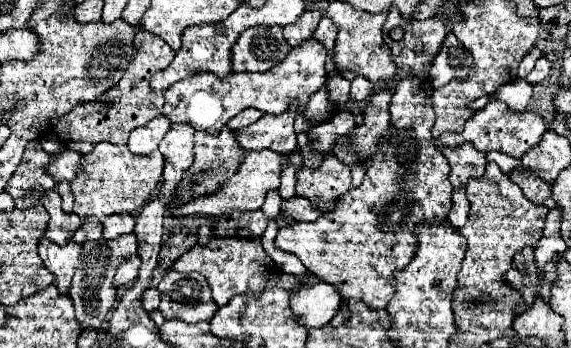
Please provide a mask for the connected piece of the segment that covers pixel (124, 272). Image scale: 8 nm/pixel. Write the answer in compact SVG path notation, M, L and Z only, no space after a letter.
M129 256L121 264L121 268L117 270L117 276L113 280L113 286L119 288L119 286L125 286L125 284L131 284L137 278L137 272L139 272L139 256Z

